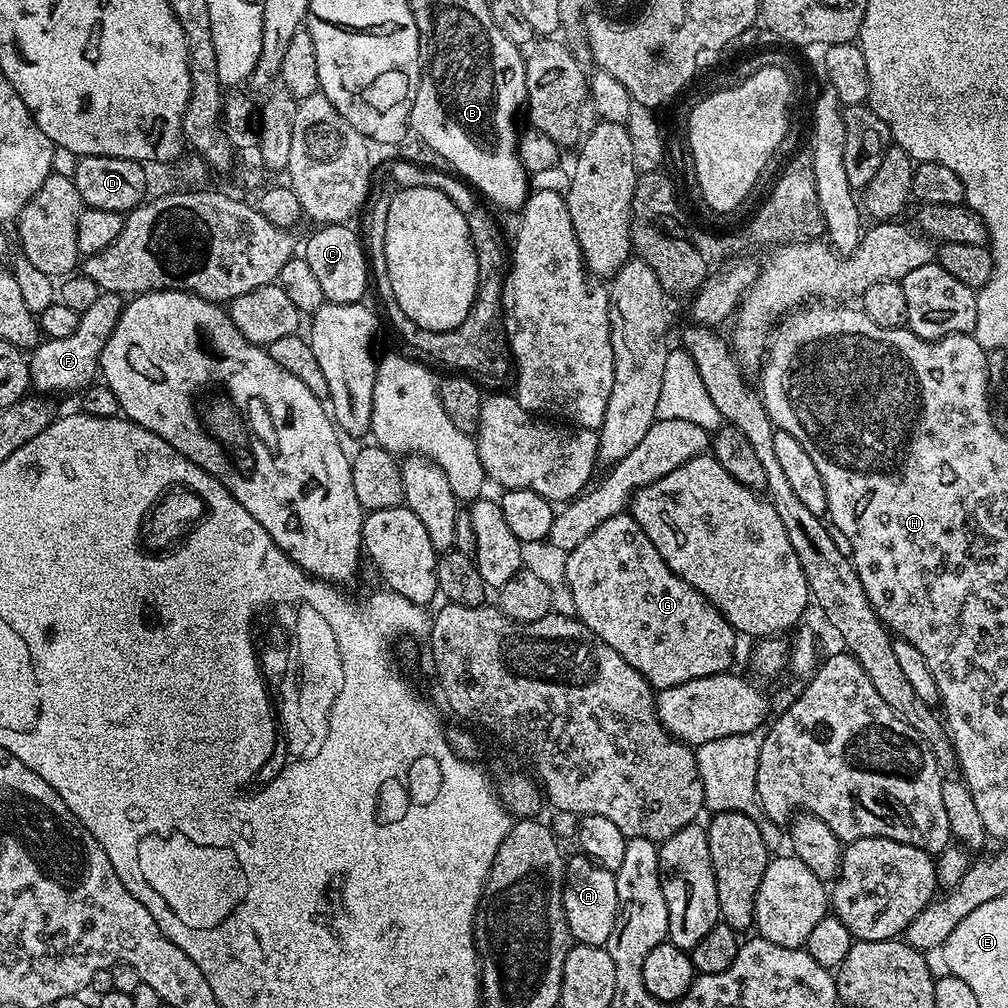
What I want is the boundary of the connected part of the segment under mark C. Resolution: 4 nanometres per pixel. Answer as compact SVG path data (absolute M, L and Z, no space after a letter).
M326 224L315 229L317 232L313 234L312 237L309 238L308 241L303 241L302 244L302 255L306 262L310 262L310 267L312 273L314 273L318 278L318 283L322 286L322 294L324 295L325 301L330 304L359 304L361 301L365 299L364 295L367 294L368 288L370 292L370 269L368 266L368 253L366 251L365 241L362 239L361 233L360 236L358 233L352 229L352 226L348 224Z

